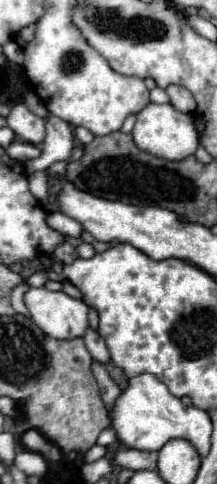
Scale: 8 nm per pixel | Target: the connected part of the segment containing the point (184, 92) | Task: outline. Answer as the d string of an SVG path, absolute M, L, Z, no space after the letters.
M169 85L165 91L171 97L171 105L175 109L179 109L183 113L193 113L195 111L197 103L195 103L195 99L193 99L193 95L191 95L189 89L185 89L181 85Z

